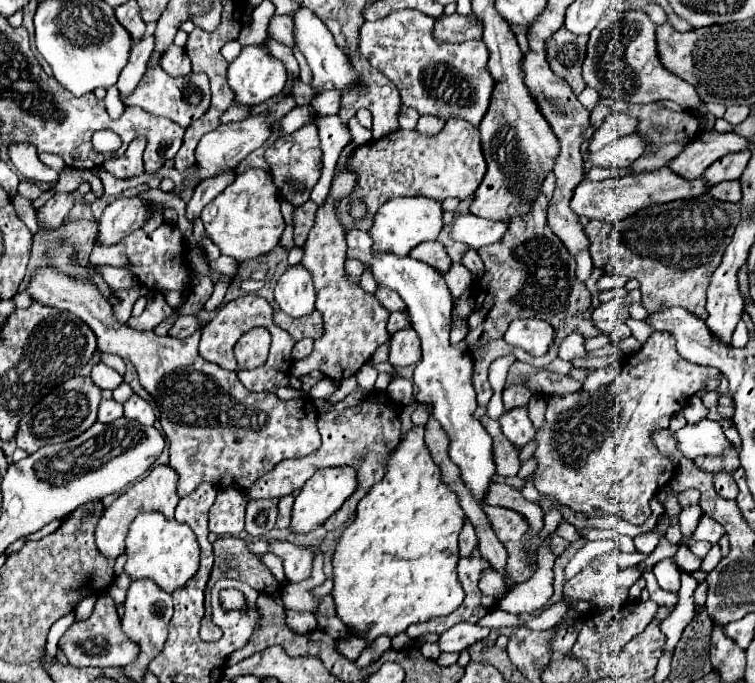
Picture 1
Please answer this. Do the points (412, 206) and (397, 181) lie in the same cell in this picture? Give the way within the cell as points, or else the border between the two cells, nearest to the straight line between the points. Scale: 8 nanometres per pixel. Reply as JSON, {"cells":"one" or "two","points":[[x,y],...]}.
{"cells":"two","points":[[369,233],[374,224],[374,217],[380,210],[380,207],[393,198],[426,196],[439,199],[444,203]]}

